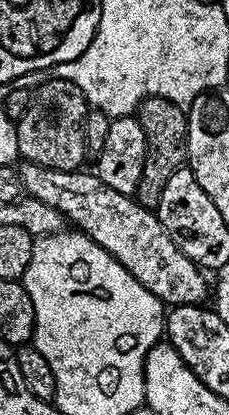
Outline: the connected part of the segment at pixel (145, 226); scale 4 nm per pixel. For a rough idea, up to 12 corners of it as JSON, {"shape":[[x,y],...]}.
{"shape":[[22,160],[24,196],[55,207],[166,306],[206,274],[156,212],[96,172]]}

